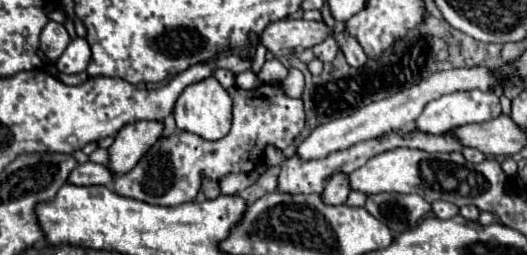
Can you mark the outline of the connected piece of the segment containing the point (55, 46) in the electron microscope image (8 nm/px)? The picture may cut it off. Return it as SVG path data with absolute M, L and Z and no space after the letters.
M50 21L40 35L40 49L50 65L56 65L58 57L64 53L68 43L70 43L70 37L68 37L64 25L54 23L54 21Z

